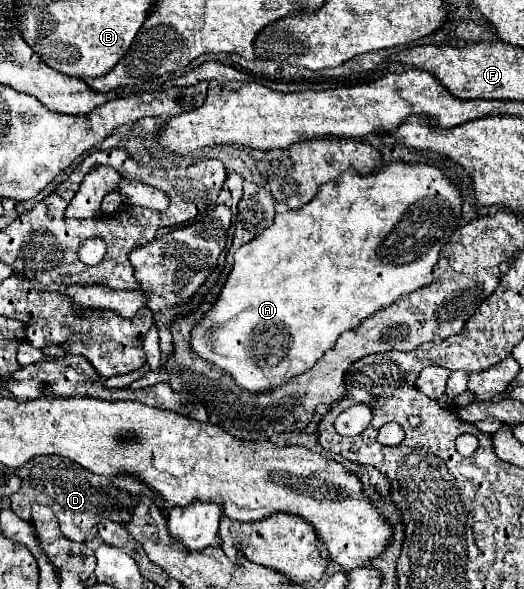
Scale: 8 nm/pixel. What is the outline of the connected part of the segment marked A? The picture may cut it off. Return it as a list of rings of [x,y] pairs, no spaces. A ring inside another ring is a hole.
[[[390,163],[386,169],[380,169],[380,171],[376,171],[376,173],[372,173],[372,175],[368,175],[368,177],[360,177],[360,175],[356,175],[354,171],[346,171],[340,179],[334,179],[334,181],[328,181],[328,183],[324,183],[322,187],[320,187],[320,191],[318,191],[318,195],[314,197],[314,201],[312,203],[308,203],[308,205],[304,205],[304,207],[300,207],[300,209],[296,209],[296,211],[286,211],[286,213],[276,213],[276,217],[274,217],[274,223],[262,233],[262,235],[258,235],[258,237],[254,237],[250,243],[246,243],[246,245],[242,245],[236,253],[234,253],[234,265],[232,265],[232,271],[230,271],[230,275],[228,275],[228,279],[226,279],[226,283],[224,283],[224,287],[222,287],[222,291],[218,293],[218,297],[216,297],[216,301],[212,303],[212,307],[208,309],[205,317],[203,319],[208,319],[207,322],[214,322],[215,325],[212,329],[210,329],[210,347],[212,347],[212,351],[214,353],[218,353],[218,355],[222,355],[222,357],[232,357],[232,362],[234,367],[232,369],[238,369],[238,385],[242,387],[242,389],[246,389],[246,391],[250,391],[250,393],[260,393],[260,391],[270,391],[270,389],[276,389],[276,387],[280,387],[280,385],[284,385],[290,377],[294,377],[294,375],[300,375],[300,373],[304,373],[304,371],[308,371],[314,363],[318,363],[320,359],[322,359],[322,355],[328,351],[328,349],[332,349],[332,345],[336,345],[336,341],[338,341],[338,337],[348,329],[348,331],[352,331],[352,329],[356,329],[366,317],[370,317],[370,315],[374,315],[376,311],[380,311],[380,309],[384,309],[384,307],[388,307],[388,305],[392,305],[392,303],[396,303],[398,301],[398,297],[402,297],[402,295],[406,295],[406,293],[412,293],[412,291],[416,291],[416,289],[420,289],[420,287],[424,287],[424,285],[428,285],[430,281],[432,281],[432,267],[438,263],[438,253],[440,253],[440,249],[448,243],[448,239],[450,239],[450,235],[460,227],[460,213],[462,213],[462,199],[460,199],[460,193],[458,193],[458,189],[450,183],[450,179],[446,177],[446,175],[442,175],[442,171],[440,169],[436,169],[436,167],[430,167],[430,165],[410,165],[410,163]]]

